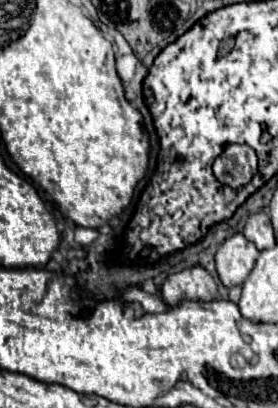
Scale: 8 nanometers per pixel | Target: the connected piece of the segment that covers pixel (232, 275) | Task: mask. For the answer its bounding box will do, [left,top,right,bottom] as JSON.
[216,234,258,288]

